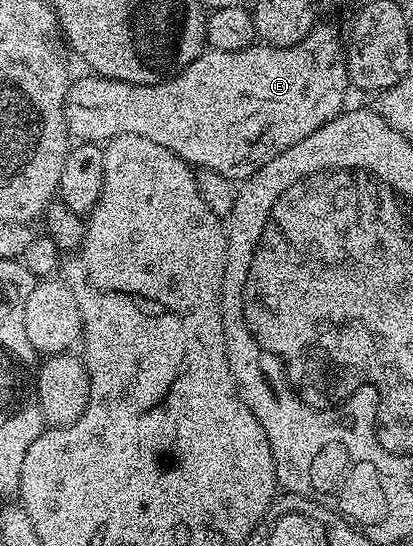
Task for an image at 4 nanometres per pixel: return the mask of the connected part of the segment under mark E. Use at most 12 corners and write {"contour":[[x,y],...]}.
{"contour":[[327,28],[204,51],[160,84],[87,74],[79,142],[137,134],[242,182],[344,111]]}

